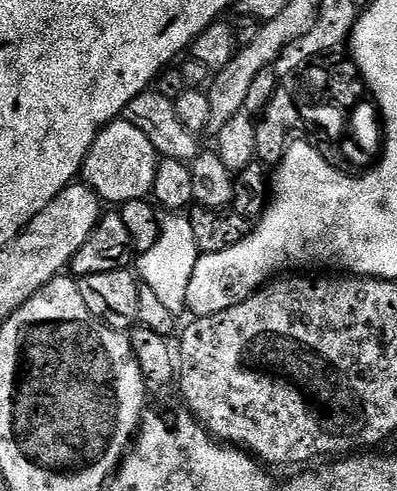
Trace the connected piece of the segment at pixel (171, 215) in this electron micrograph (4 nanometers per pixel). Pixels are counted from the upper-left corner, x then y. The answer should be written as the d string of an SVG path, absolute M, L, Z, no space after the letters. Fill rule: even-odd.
M175 211L168 212L166 216L160 220L157 243L153 243L151 250L138 254L137 276L142 284L148 285L153 290L170 313L179 315L186 310L185 294L189 292L193 267L197 267L197 259L201 254L197 247L197 239L193 239L190 220Z

